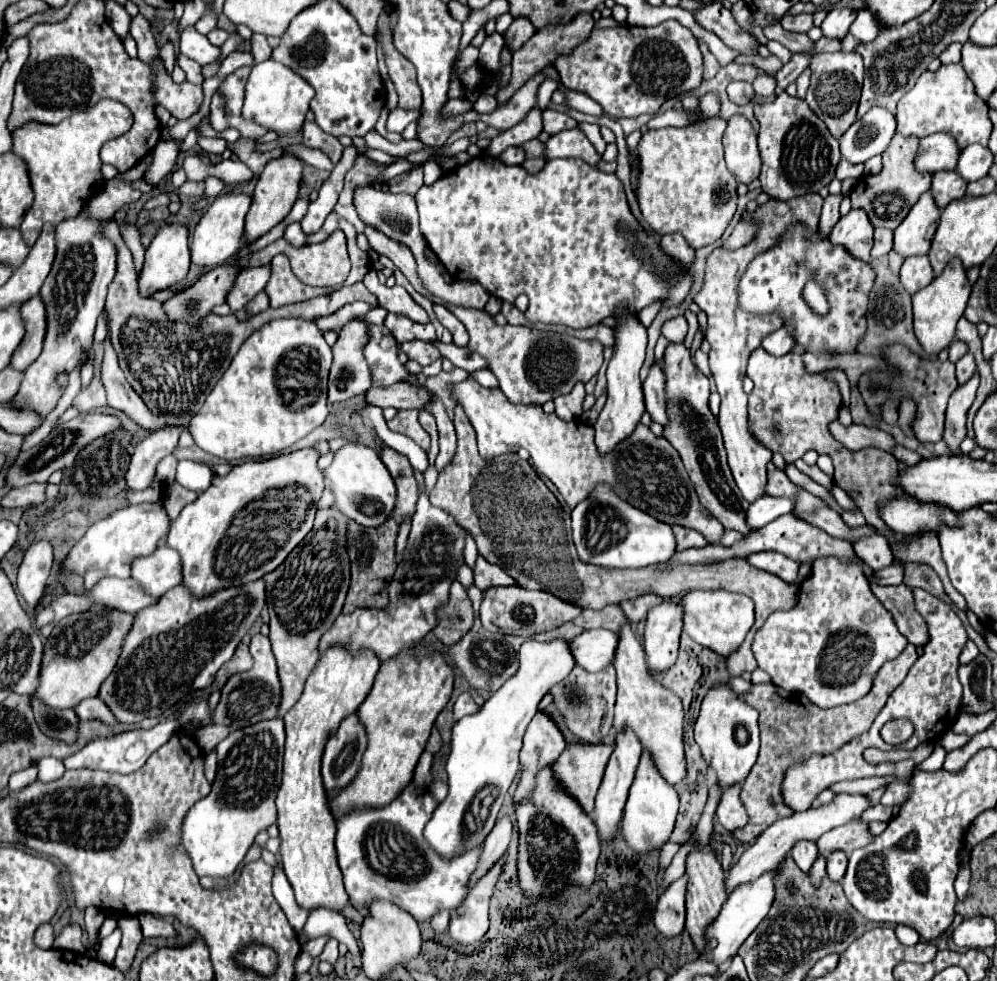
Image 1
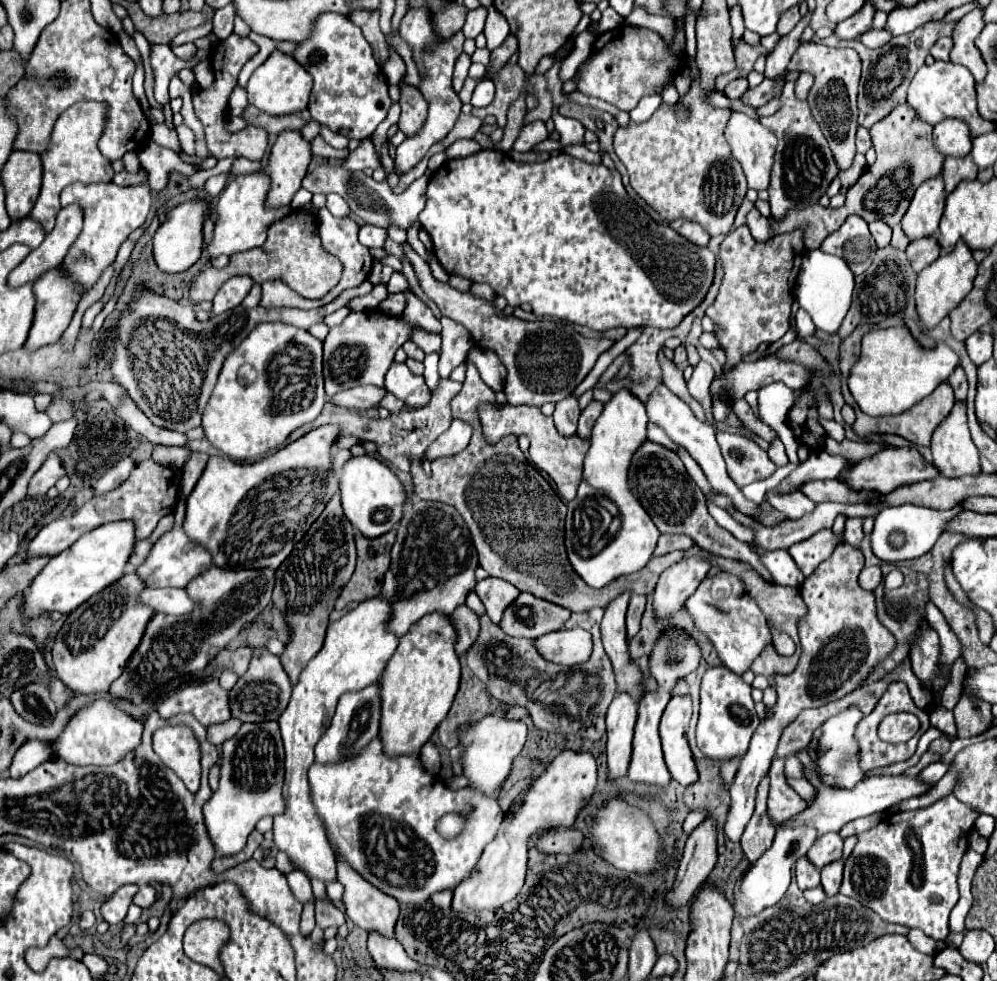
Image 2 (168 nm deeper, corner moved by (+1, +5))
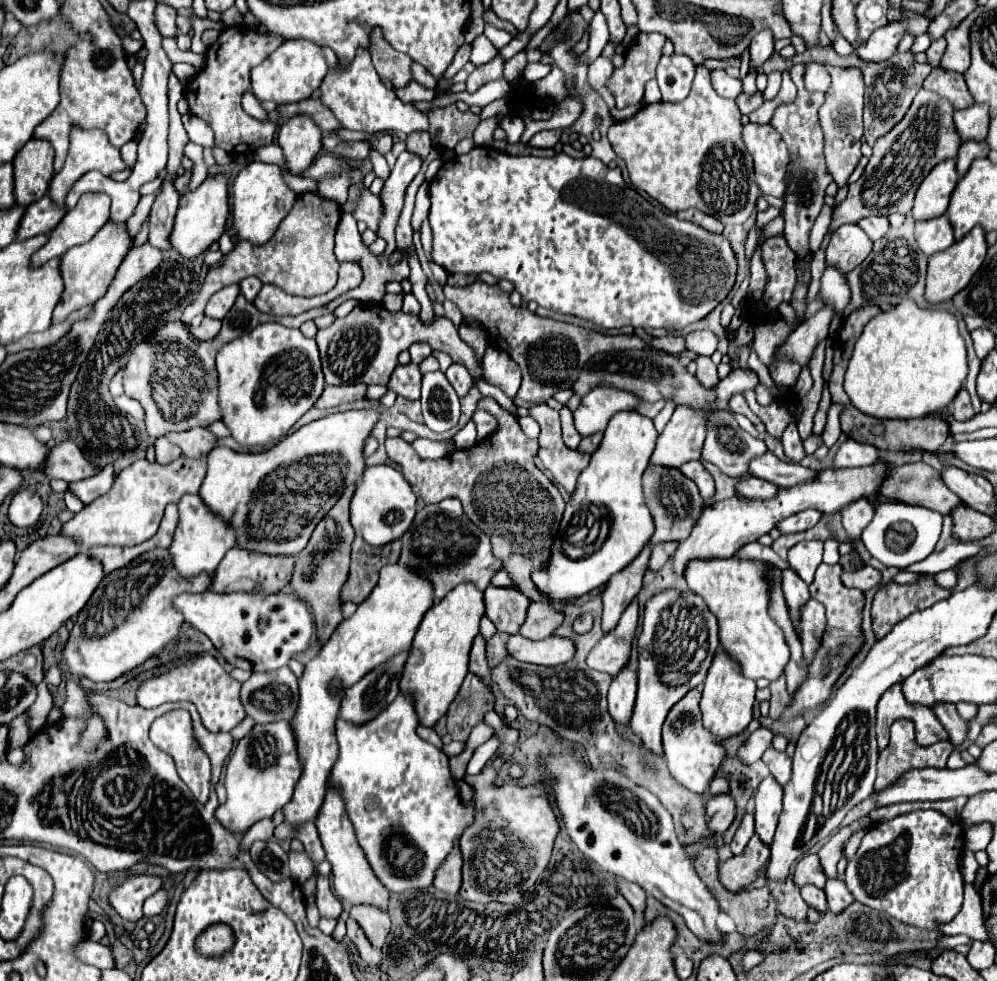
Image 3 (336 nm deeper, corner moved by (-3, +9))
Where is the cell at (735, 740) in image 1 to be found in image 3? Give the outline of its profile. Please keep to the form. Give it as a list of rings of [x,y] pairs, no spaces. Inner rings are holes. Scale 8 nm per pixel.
[[[719,647],[715,653],[715,659],[709,667],[707,679],[703,683],[703,699],[701,699],[701,713],[703,713],[703,725],[717,737],[719,741],[735,737],[739,733],[745,733],[747,725],[753,719],[753,703],[755,703],[755,681],[741,675],[739,667],[733,659],[729,659],[727,653]]]

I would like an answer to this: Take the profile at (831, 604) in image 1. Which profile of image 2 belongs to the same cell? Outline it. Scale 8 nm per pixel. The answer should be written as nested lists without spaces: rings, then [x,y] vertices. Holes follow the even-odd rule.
[[[839,543],[833,555],[827,561],[823,561],[815,569],[815,573],[807,577],[801,585],[801,597],[809,613],[799,623],[799,637],[803,649],[799,665],[791,675],[775,675],[777,703],[767,711],[767,717],[757,727],[751,745],[745,757],[741,759],[735,781],[729,789],[731,807],[725,823],[725,835],[735,843],[741,839],[741,833],[753,815],[757,785],[771,767],[785,725],[789,725],[803,709],[821,707],[851,693],[895,647],[893,635],[879,623],[875,615],[873,593],[861,589],[857,583],[861,569],[861,551],[847,543]]]

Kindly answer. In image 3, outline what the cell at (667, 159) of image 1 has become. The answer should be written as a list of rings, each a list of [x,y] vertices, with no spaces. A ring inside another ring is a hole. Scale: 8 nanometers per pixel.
[[[703,63],[695,67],[691,93],[679,103],[653,103],[639,109],[631,119],[617,121],[609,127],[613,151],[625,161],[633,187],[649,193],[671,213],[683,209],[699,209],[717,217],[723,225],[745,223],[761,195],[753,175],[753,159],[741,141],[741,113],[735,101],[719,97],[711,85],[711,69]]]

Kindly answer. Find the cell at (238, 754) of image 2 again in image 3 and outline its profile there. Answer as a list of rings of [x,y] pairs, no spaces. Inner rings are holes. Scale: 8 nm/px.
[[[287,721],[255,725],[249,735],[237,741],[225,769],[227,801],[217,807],[215,817],[235,837],[241,837],[253,823],[271,817],[293,797],[295,783],[301,775],[297,745]]]

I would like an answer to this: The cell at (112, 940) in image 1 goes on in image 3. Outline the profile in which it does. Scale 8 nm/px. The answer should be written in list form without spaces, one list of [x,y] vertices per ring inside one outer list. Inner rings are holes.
[[[160,889],[157,893],[149,896],[143,904],[143,912],[145,916],[151,917],[159,914],[159,911],[162,911],[165,905],[167,904],[168,899],[165,890]]]

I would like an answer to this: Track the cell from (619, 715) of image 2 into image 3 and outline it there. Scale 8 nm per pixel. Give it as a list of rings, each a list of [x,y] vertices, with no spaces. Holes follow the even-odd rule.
[[[625,667],[609,687],[609,713],[617,725],[627,725],[633,715],[637,695],[637,673]]]

